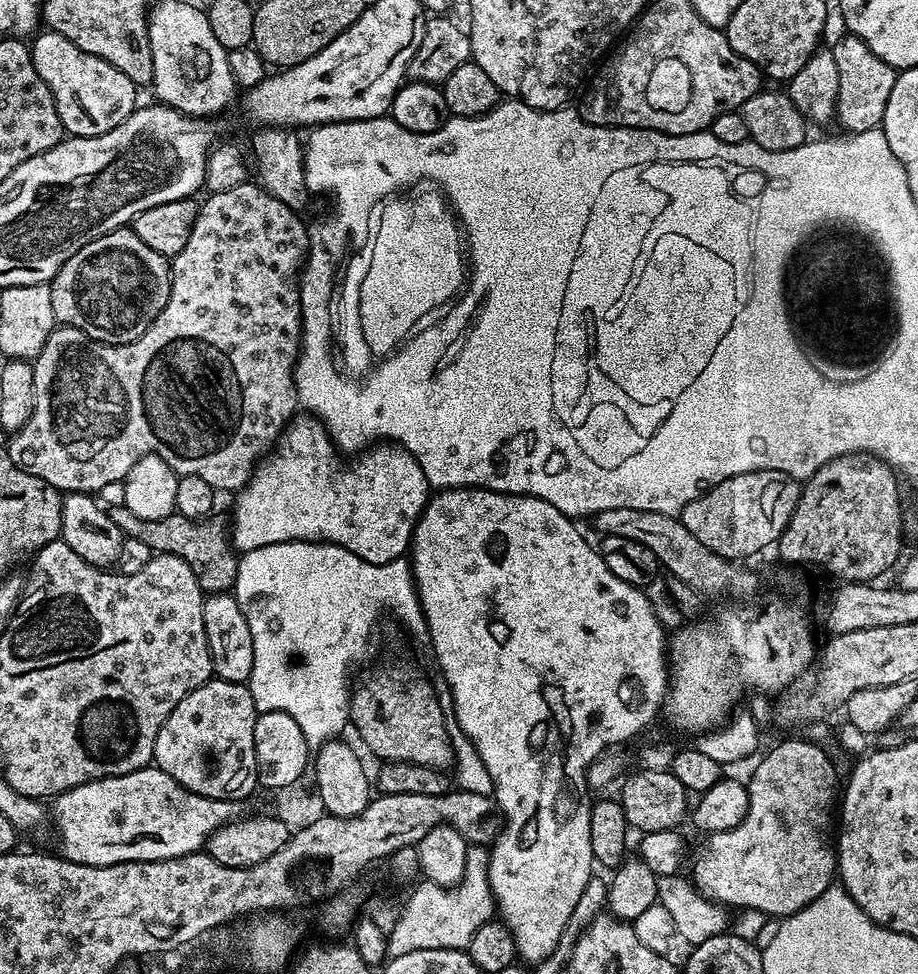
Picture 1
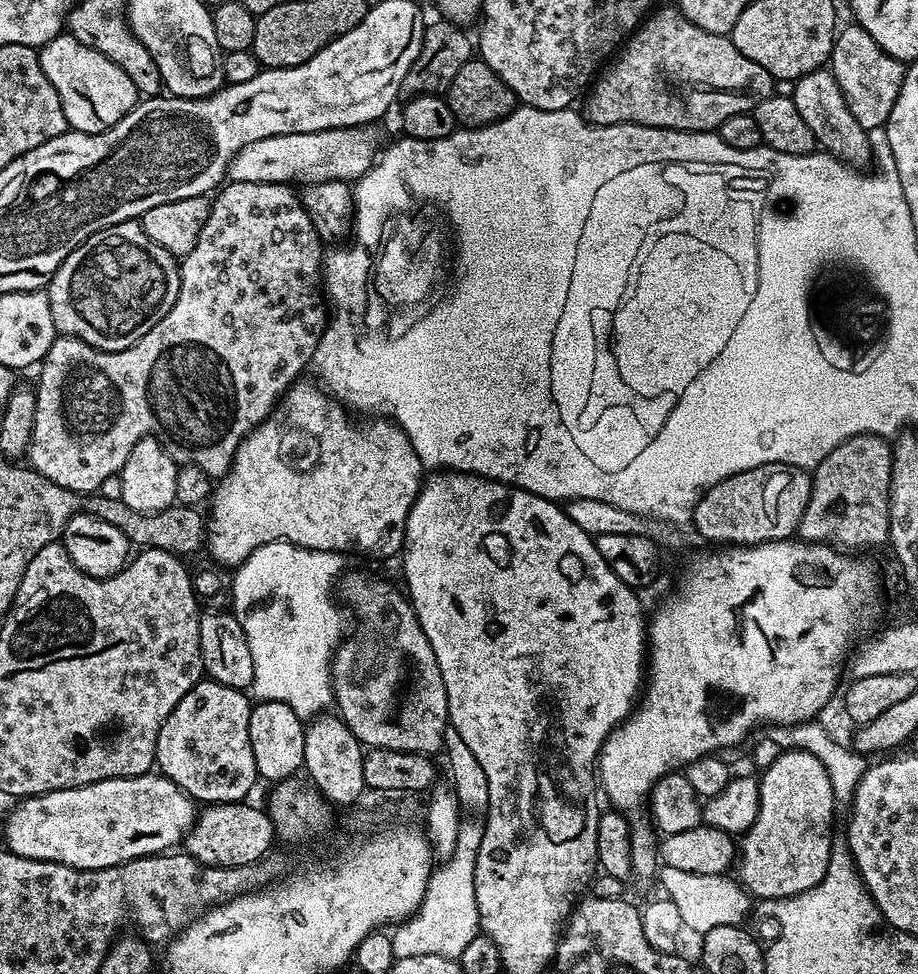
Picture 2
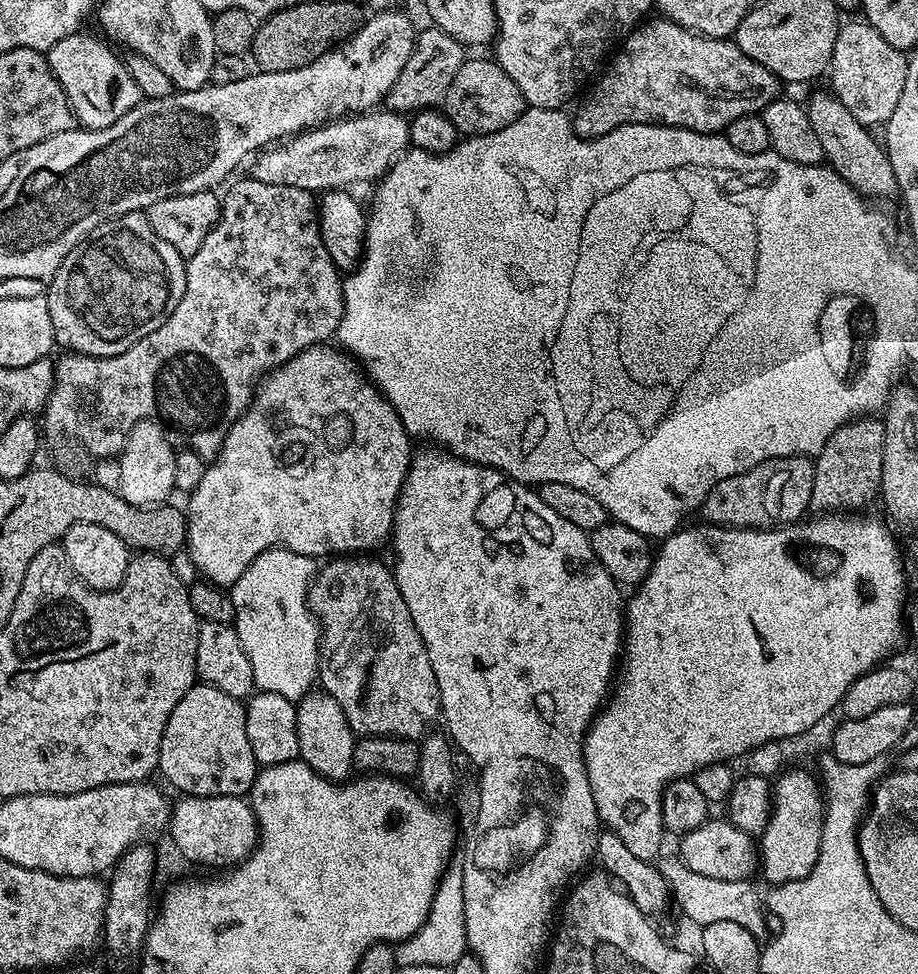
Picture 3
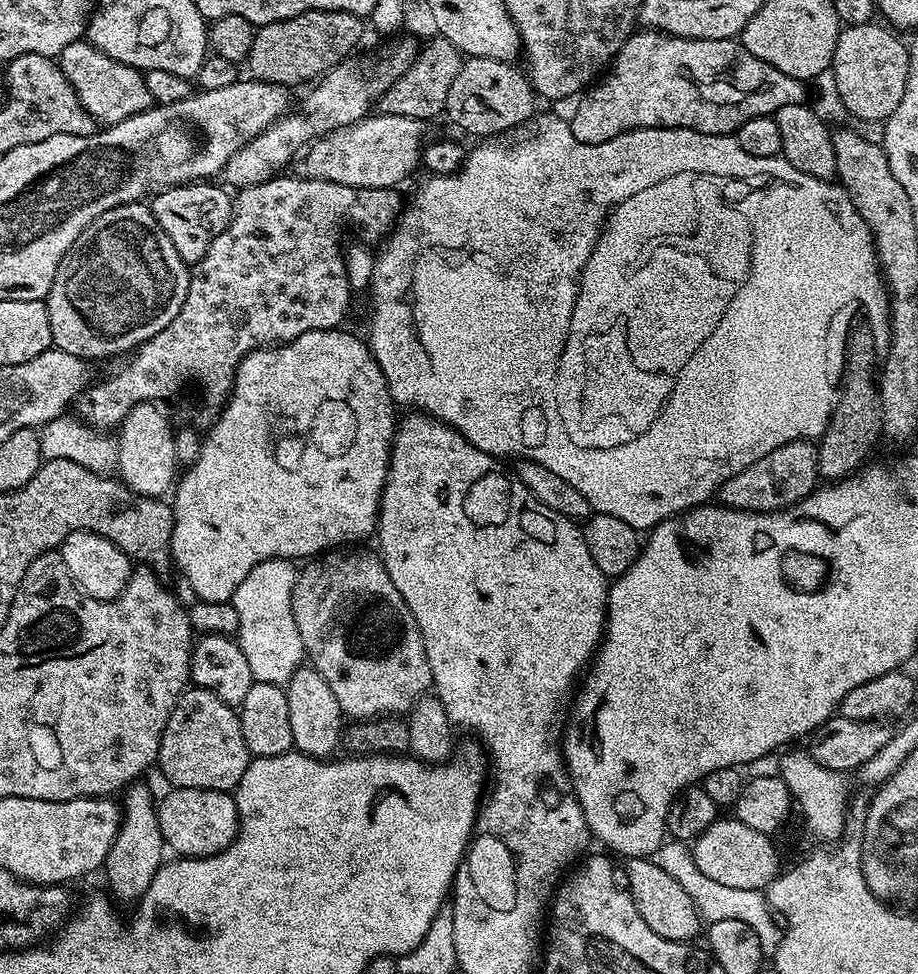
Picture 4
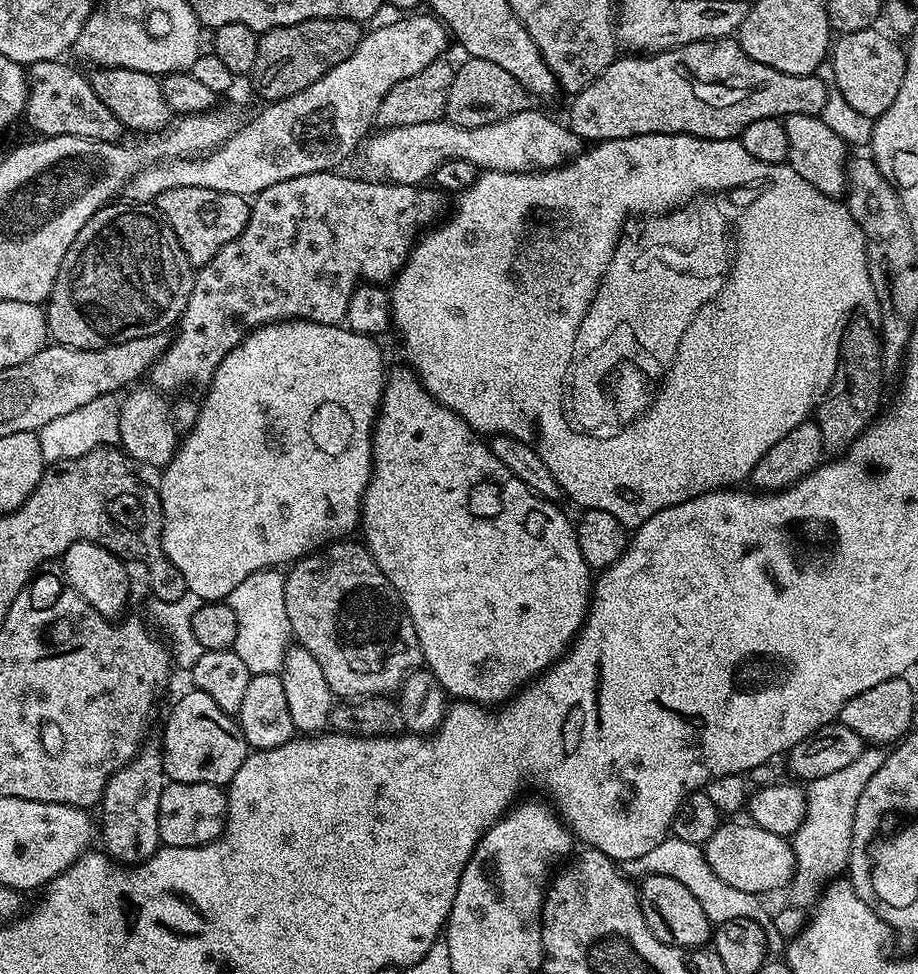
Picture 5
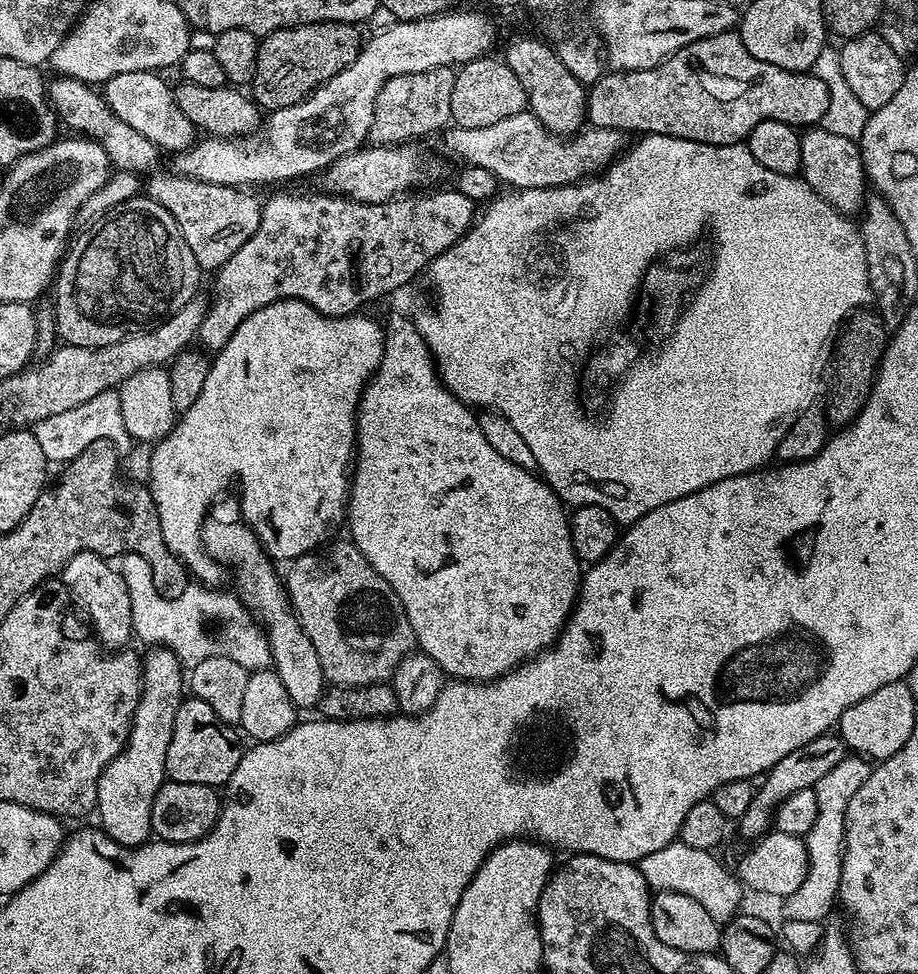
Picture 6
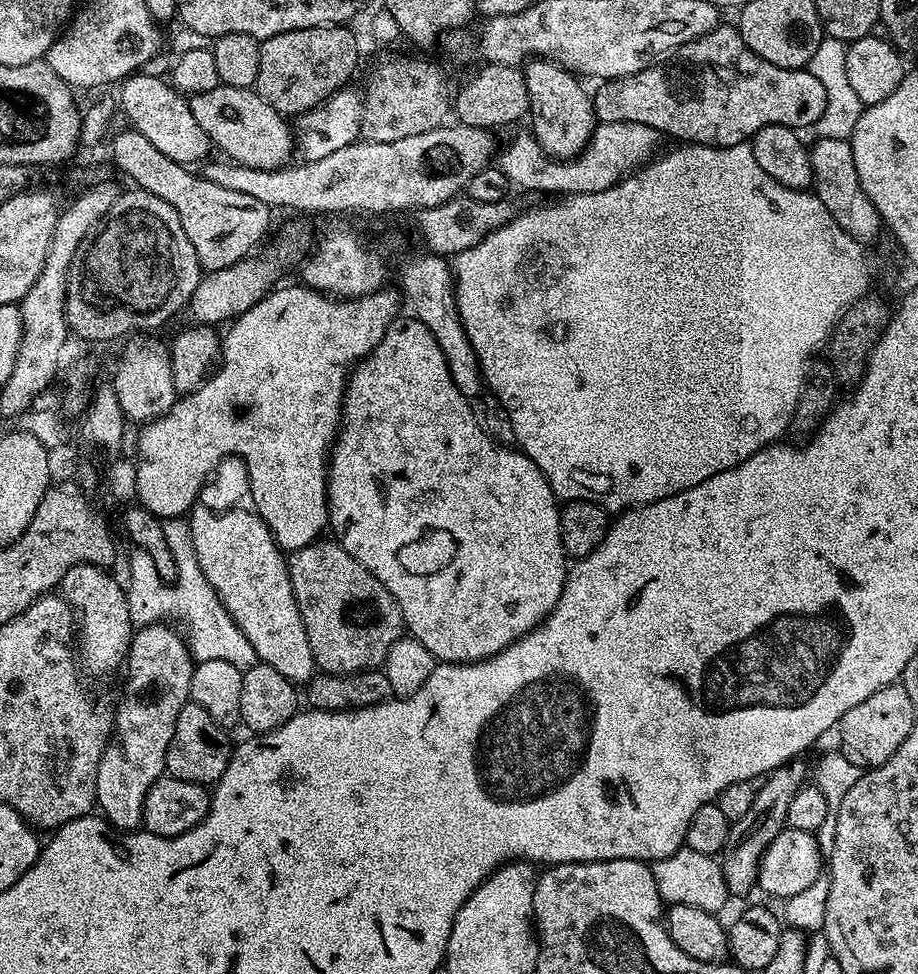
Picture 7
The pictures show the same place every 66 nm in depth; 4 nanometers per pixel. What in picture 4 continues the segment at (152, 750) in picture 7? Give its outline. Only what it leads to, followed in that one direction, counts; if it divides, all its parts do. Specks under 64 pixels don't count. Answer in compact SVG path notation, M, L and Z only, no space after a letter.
M133 782L123 789L122 815L119 821L119 828L116 840L110 846L110 854L106 854L103 875L108 875L107 891L117 901L132 900L139 901L141 894L150 886L154 874L166 863L166 845L162 838L162 830L158 826L156 817L157 797L152 797L150 789L144 782Z

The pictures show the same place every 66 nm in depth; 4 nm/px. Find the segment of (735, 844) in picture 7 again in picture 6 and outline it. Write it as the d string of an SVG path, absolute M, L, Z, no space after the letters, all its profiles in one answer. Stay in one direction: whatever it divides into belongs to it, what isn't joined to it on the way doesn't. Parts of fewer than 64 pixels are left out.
M836 734L819 736L806 742L806 746L798 746L798 750L790 750L790 754L786 754L786 758L782 758L768 769L766 775L759 781L761 784L758 784L754 798L750 802L750 810L746 810L746 814L742 814L739 818L738 827L741 834L752 836L751 838L767 836L774 824L776 805L790 798L790 794L798 794L798 790L814 788L818 780L829 774L845 756L844 742Z

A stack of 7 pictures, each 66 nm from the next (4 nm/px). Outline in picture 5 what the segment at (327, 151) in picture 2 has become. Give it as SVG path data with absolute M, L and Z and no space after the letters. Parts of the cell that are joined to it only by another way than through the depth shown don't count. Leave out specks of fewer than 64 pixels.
M525 110L506 118L502 122L494 122L490 126L467 128L451 124L447 118L434 122L418 122L418 126L394 126L373 131L363 141L364 168L369 177L380 182L393 184L423 185L427 178L435 177L438 166L447 160L461 160L476 165L477 169L491 172L542 172L549 168L559 168L569 160L580 155L582 141L572 133L571 128L551 120L544 112Z

